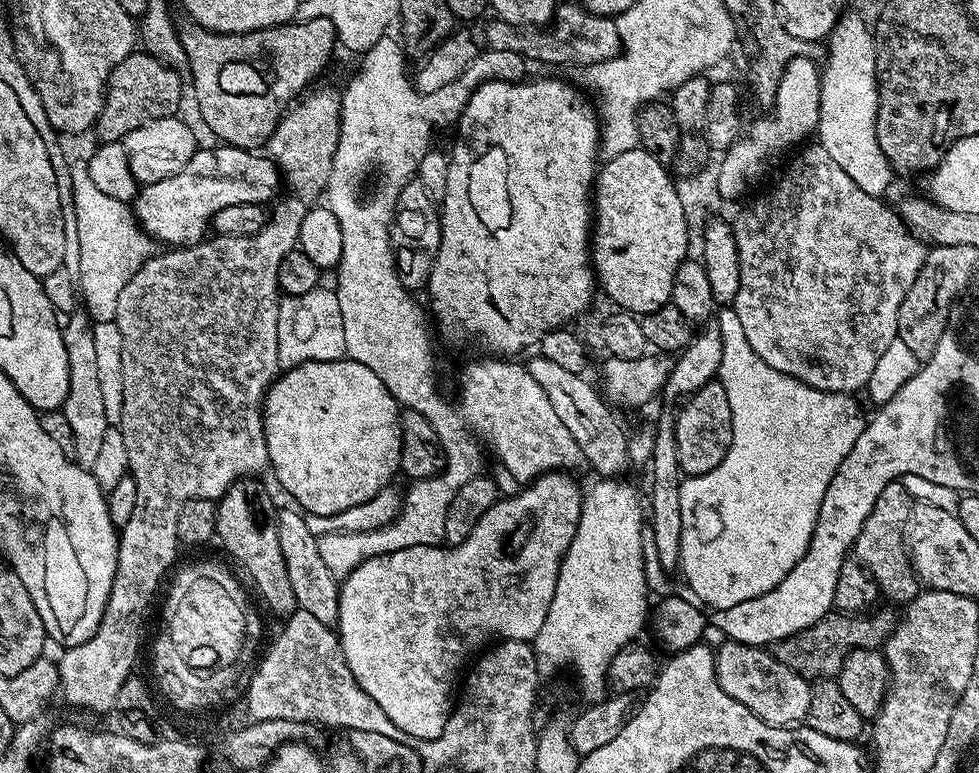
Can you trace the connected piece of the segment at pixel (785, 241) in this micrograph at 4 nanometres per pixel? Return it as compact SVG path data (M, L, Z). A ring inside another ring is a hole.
M819 146L807 148L803 149L805 152L789 166L788 173L765 196L758 197L749 208L744 208L737 214L736 220L734 219L732 230L734 242L737 243L738 266L741 267L734 310L738 314L738 322L742 322L742 330L746 330L746 342L750 342L754 354L758 354L762 362L766 362L768 366L782 374L794 377L795 380L801 380L811 388L817 388L823 392L856 394L859 393L859 388L861 391L867 385L874 366L878 363L878 358L882 357L890 342L896 339L898 310L902 306L902 298L906 298L906 290L914 286L914 278L918 278L928 257L929 249L925 241L912 235L910 229L893 209L891 212L883 204L885 201L881 197L866 194L864 190L854 186L846 170L842 170L842 166L838 166L838 162L834 162L834 158L830 158L830 154L826 154L824 148Z

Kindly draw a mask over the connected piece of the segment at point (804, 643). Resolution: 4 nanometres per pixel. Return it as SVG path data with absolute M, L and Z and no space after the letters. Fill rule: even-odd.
M833 610L814 626L771 645L770 651L778 658L778 662L782 662L782 666L790 666L790 670L794 670L794 674L798 674L803 680L815 682L839 677L840 667L854 649L879 649L888 639L894 627L894 616L892 620L890 613L879 612L848 615L839 610Z

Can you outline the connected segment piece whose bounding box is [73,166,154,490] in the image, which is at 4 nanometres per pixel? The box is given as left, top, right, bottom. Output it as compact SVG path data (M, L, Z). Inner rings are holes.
M76 166L73 170L73 200L74 213L78 220L79 257L81 258L78 273L78 296L82 301L83 311L93 323L95 356L98 358L99 388L102 390L103 409L110 426L103 435L103 443L99 449L99 457L90 469L92 477L100 483L101 488L110 490L122 482L124 476L129 475L126 442L122 439L119 425L124 419L122 414L122 334L116 325L116 311L118 310L118 296L122 288L134 278L134 274L154 255L154 241L139 224L136 223L135 211L125 201L110 198L110 194L102 194L98 186L94 186L94 178L90 178L87 167Z

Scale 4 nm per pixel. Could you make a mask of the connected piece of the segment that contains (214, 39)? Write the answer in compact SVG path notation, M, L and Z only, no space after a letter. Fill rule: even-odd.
M321 16L253 32L209 32L188 22L179 34L187 71L192 71L190 88L200 99L201 118L216 132L217 141L249 150L267 145L282 110L289 107L288 100L297 99L296 92L327 66L332 51L338 48L336 27Z

